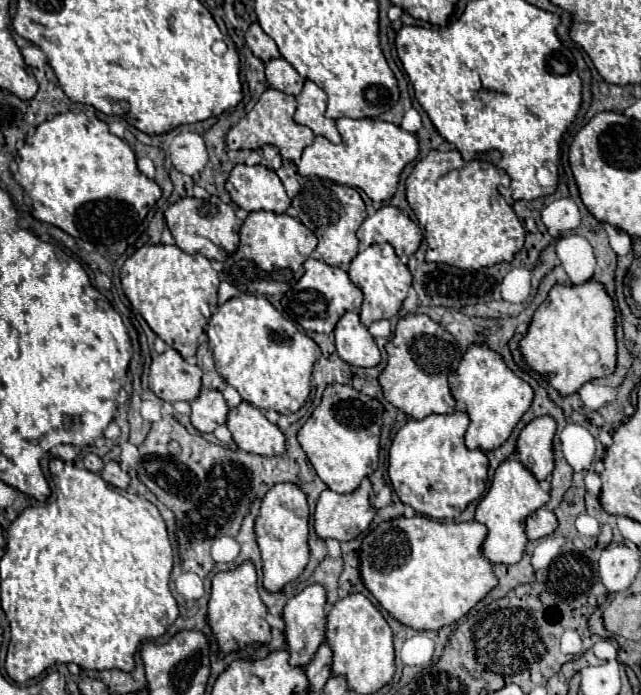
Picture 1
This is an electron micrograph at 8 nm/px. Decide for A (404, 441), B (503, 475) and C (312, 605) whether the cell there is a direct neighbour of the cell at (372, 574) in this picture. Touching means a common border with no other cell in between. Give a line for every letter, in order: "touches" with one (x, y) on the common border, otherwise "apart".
A: touches (435, 518)
B: touches (484, 540)
C: apart

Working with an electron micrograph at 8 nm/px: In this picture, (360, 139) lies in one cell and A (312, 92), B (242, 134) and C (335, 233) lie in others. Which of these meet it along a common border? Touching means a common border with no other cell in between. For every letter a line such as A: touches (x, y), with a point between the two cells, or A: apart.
A: touches (329, 139)
B: touches (304, 149)
C: touches (331, 180)

